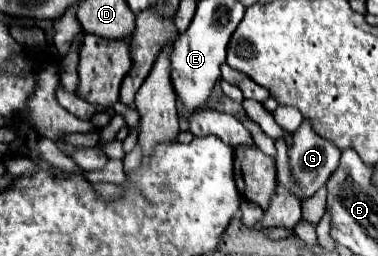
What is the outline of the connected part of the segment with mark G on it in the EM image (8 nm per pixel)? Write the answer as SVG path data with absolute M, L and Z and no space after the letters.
M303 121L301 127L299 127L299 131L293 133L293 145L287 149L287 155L289 155L291 177L293 177L293 183L295 183L293 195L295 195L299 201L307 201L309 197L315 195L315 191L317 191L319 187L325 185L325 181L329 179L329 175L337 169L341 151L339 151L333 143L329 143L327 139L319 137L319 135L311 129L311 123Z

